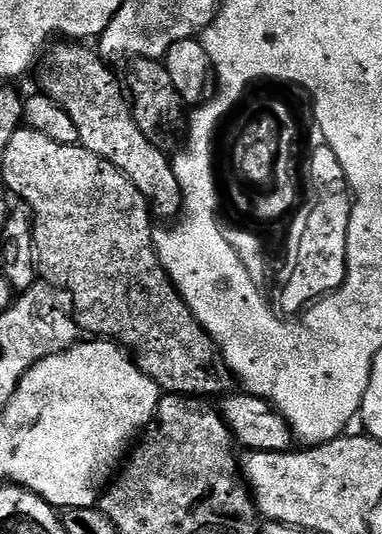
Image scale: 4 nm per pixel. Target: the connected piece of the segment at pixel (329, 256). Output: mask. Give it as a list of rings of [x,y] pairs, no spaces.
[[[318,143],[312,166],[307,166],[307,203],[305,212],[299,213],[297,228],[293,228],[293,244],[289,260],[289,277],[283,286],[285,308],[293,312],[293,308],[306,308],[341,287],[347,274],[347,230],[349,220],[353,217],[353,197],[349,183],[345,177],[343,166],[339,166],[339,158],[331,151],[328,144]]]

